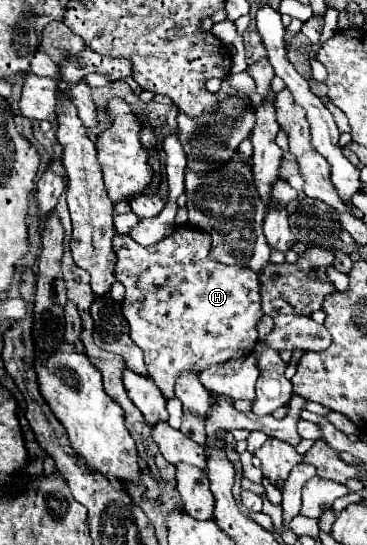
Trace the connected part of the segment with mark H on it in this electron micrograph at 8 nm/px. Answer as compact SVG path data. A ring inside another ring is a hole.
M185 224L177 226L173 234L151 246L137 244L129 234L115 234L113 250L117 252L115 278L127 290L123 298L123 314L131 326L131 338L145 352L147 372L167 400L175 396L175 382L183 372L201 376L201 370L209 366L221 366L231 358L243 358L253 352L257 344L257 322L263 316L259 276L249 268L225 266L209 260L209 234Z

